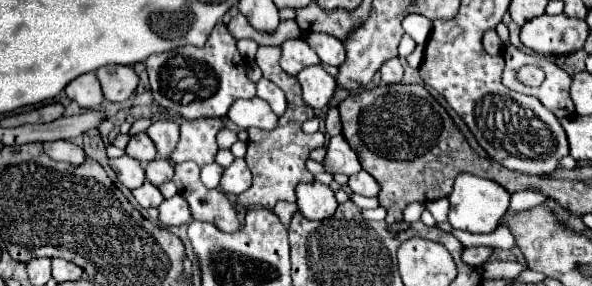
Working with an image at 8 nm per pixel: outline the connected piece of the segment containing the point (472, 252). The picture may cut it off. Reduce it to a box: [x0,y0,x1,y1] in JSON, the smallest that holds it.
[463,247,493,267]

